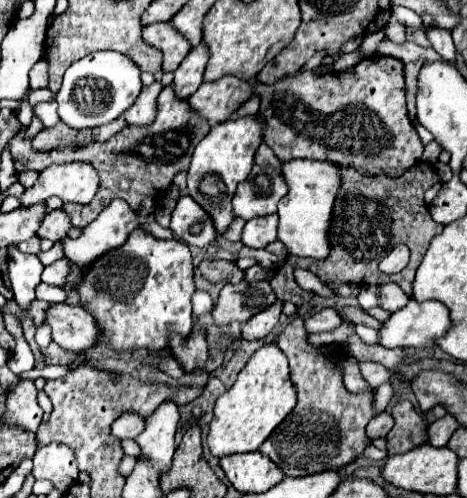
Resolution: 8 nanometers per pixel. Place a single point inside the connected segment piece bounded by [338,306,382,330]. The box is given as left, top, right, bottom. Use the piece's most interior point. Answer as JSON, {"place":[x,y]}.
{"place":[353,313]}

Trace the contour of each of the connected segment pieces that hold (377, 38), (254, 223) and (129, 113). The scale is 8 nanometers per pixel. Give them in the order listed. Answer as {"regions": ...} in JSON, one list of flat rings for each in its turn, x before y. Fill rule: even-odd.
{"regions":[[[378,30,376,34,368,34,368,36,364,36,364,42,362,42,362,50,366,50,364,54,366,56,372,56,372,52,374,52,374,48,378,46,378,42,382,42,382,38,384,38,386,34,384,34,384,30]],[[276,214,248,220,242,232,242,244,248,248,266,248,270,242,276,240,276,226,278,226]],[[154,82,152,86,144,88,140,92,140,96,136,98,134,106,124,112,126,122,128,124,136,124,136,126,148,126,148,124,152,124,152,120,156,116,156,96,160,94,160,90,162,90,160,82]]]}

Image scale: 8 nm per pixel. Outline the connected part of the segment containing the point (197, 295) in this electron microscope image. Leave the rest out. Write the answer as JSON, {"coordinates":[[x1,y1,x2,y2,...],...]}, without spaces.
{"coordinates":[[196,290,194,292,194,300,192,300,192,306,194,306,194,316,204,316,208,314,212,308,214,308,214,302,210,298,208,292,202,292,202,290]]}

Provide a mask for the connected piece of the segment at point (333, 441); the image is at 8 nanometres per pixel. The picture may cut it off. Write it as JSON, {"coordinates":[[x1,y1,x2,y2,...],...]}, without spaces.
{"coordinates":[[296,318,294,322,290,322,284,328,284,332,278,336,278,348,286,354,286,358,290,362,290,378,292,378,292,384,296,386,298,402,296,402,292,414,288,414,288,418,284,418,284,422,260,446,260,452,264,456,268,456,272,462,276,462,276,466,284,472,284,476,294,476,294,478,296,476,318,474,322,470,340,470,346,464,360,458,364,448,372,442,366,436,364,428,378,414,372,406,374,391,368,394,352,394,344,388,344,384,340,382,340,372,334,368,334,364,340,358,322,358,322,356,316,354,318,348,314,348,306,342,306,330,304,330,304,320,302,318]]}

